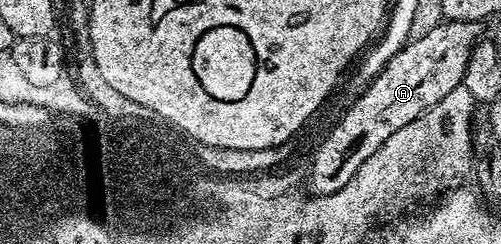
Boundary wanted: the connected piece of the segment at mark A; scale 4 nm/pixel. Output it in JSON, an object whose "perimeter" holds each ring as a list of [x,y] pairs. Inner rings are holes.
{"perimeter":[[[444,19],[427,35],[424,35],[423,39],[405,44],[386,63],[380,75],[345,109],[346,113],[338,119],[337,126],[322,139],[321,146],[317,150],[312,150],[314,163],[311,182],[315,197],[331,195],[343,188],[355,175],[355,171],[359,171],[359,167],[363,167],[363,163],[371,159],[371,155],[375,155],[375,151],[379,151],[379,147],[383,147],[383,143],[387,143],[387,139],[391,139],[395,131],[399,131],[399,127],[407,127],[407,123],[422,117],[427,110],[435,107],[435,103],[439,103],[444,97],[451,95],[451,91],[459,88],[465,80],[467,59],[471,59],[471,51],[477,46],[482,36],[481,28],[483,25],[480,21]]]}

